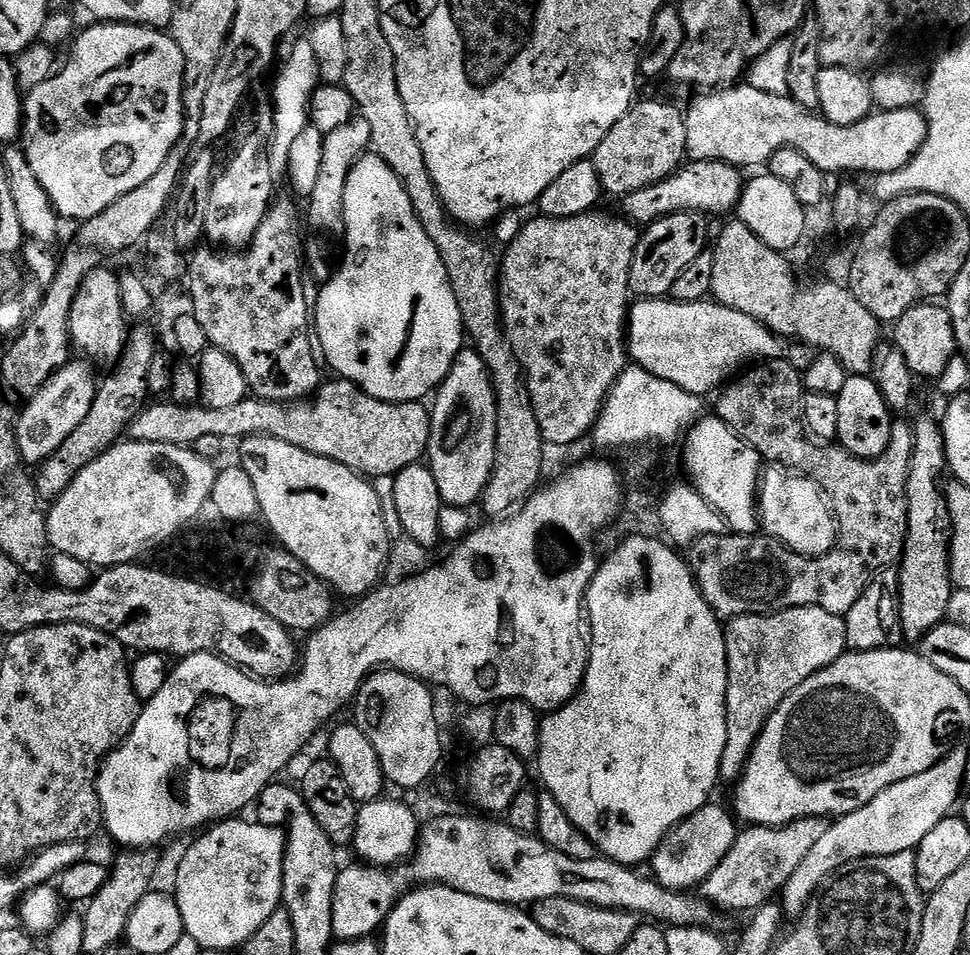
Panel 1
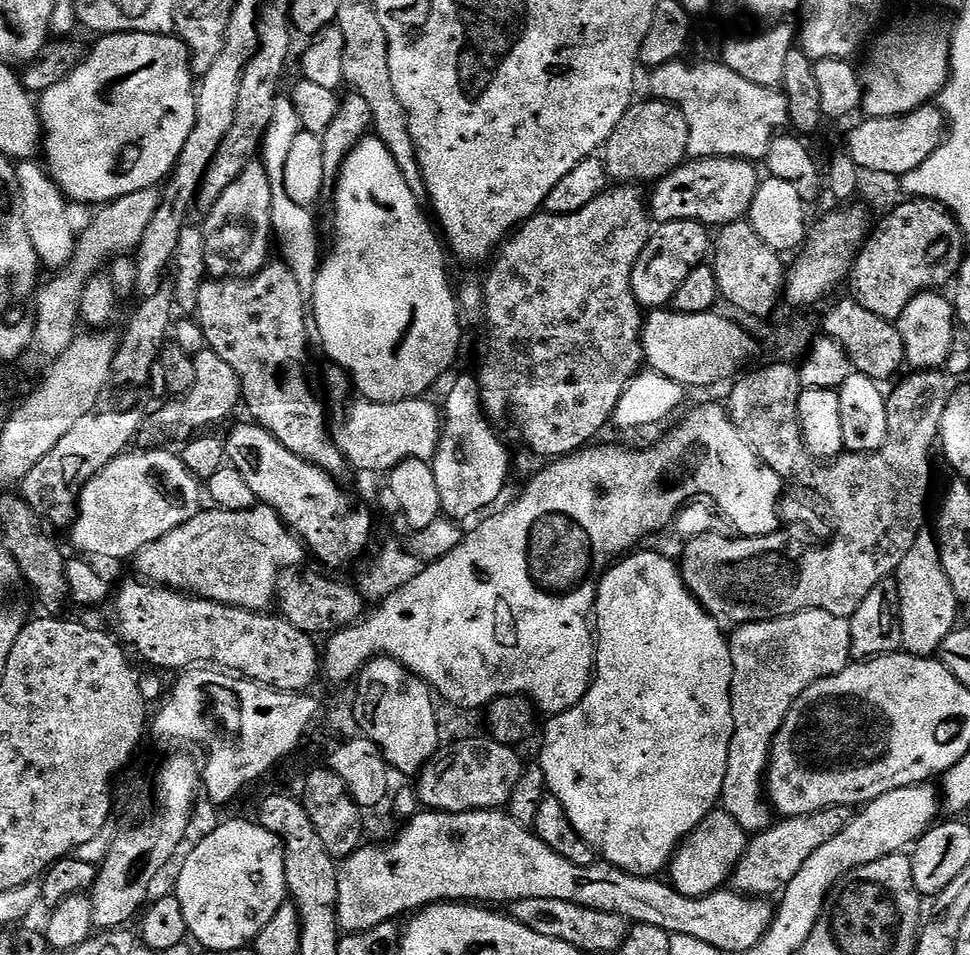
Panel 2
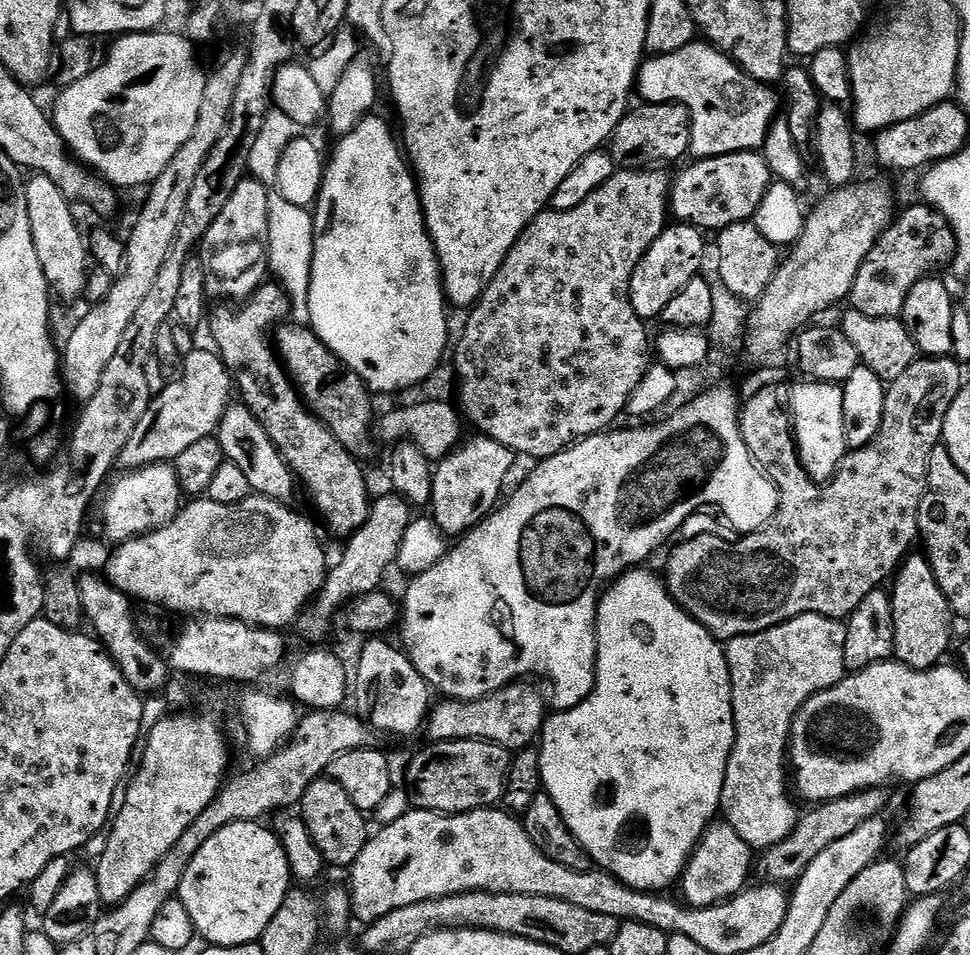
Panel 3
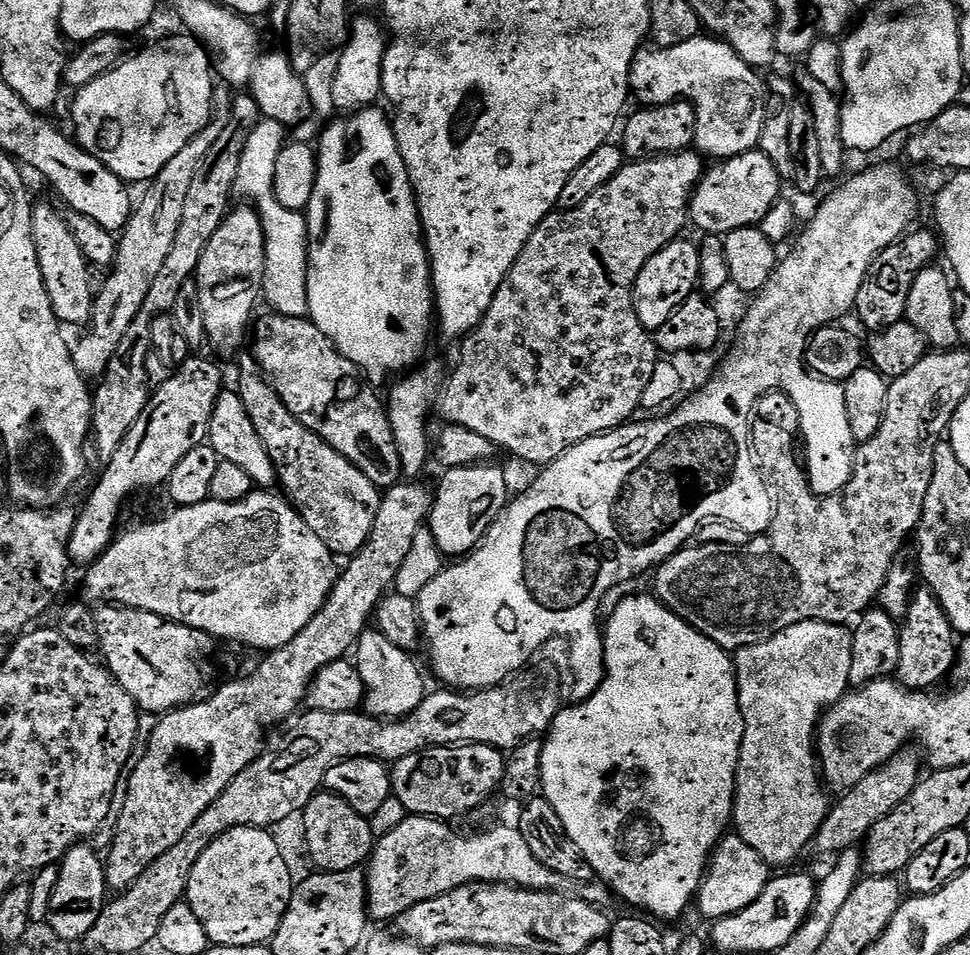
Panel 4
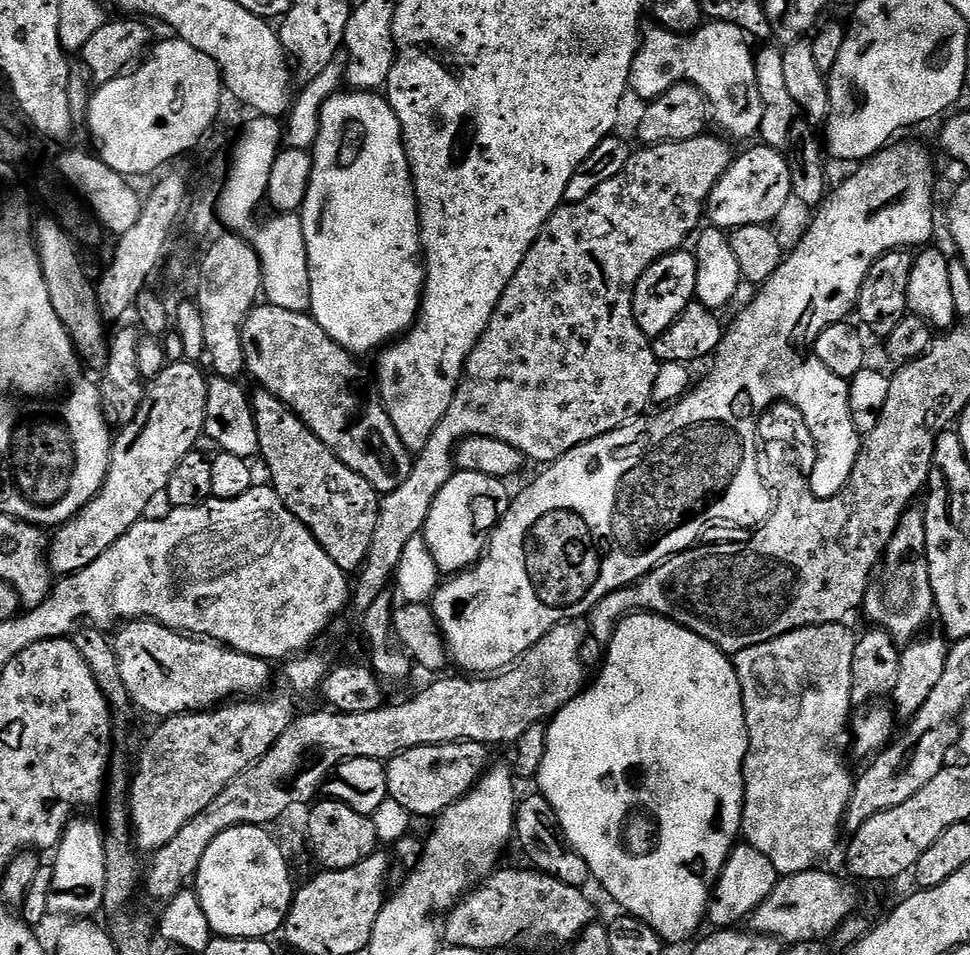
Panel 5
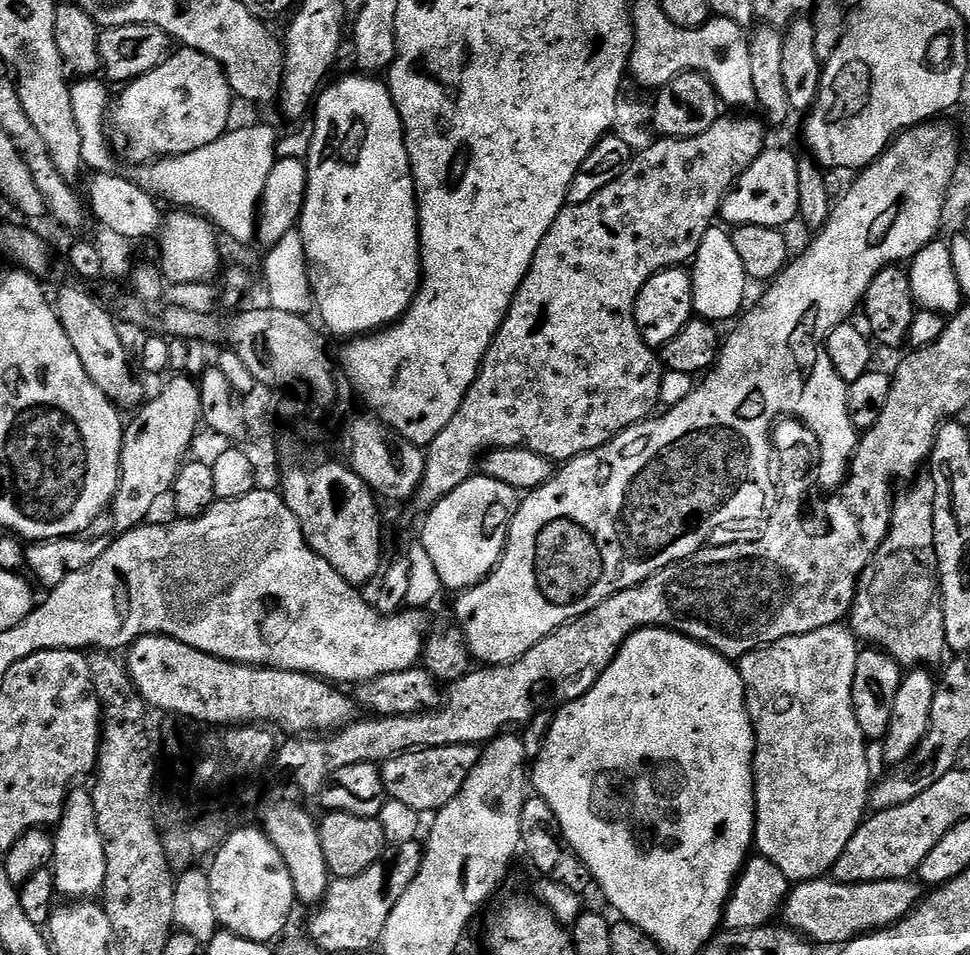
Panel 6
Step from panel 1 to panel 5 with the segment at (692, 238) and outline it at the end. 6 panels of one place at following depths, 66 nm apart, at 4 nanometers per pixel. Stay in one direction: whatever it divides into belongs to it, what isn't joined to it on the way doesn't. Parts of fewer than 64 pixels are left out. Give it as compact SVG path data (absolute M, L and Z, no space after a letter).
M681 250L671 252L646 270L642 278L638 278L636 289L632 295L632 309L634 322L638 322L638 330L650 338L666 334L678 318L682 318L682 310L696 300L696 287L698 286L698 262L691 251Z

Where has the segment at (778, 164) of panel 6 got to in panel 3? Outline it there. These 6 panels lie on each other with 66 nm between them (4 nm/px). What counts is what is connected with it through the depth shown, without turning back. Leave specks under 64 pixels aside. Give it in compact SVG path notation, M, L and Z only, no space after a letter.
M759 151L706 156L692 163L696 164L673 179L670 212L677 221L695 224L701 230L751 221L774 183L770 166Z

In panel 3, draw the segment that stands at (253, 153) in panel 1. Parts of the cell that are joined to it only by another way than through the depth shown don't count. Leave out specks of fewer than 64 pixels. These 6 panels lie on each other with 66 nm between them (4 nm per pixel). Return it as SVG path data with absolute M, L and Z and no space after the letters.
M246 178L230 194L222 214L200 239L198 259L204 269L204 290L216 302L243 302L265 283L268 267L269 189L255 178Z

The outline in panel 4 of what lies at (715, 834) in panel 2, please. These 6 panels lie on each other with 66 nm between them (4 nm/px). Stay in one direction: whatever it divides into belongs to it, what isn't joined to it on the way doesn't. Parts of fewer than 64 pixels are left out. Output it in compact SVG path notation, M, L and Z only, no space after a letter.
M735 834L725 835L716 845L708 862L708 871L704 873L704 880L700 884L700 891L694 897L695 907L700 907L702 915L708 922L715 922L744 910L766 890L770 879L770 866L760 857L754 846L746 846L742 838Z

